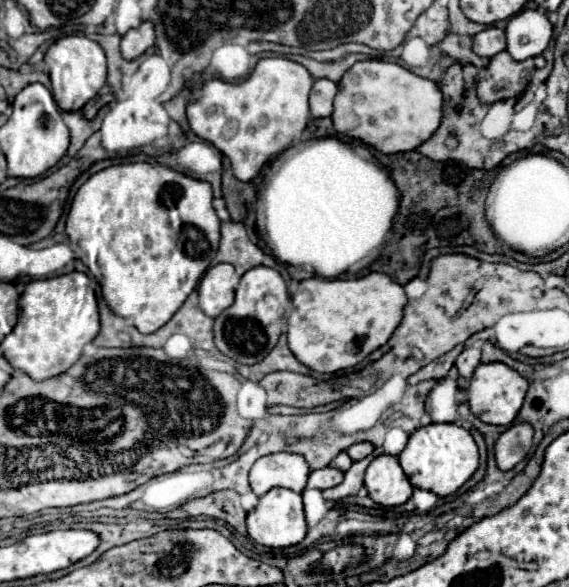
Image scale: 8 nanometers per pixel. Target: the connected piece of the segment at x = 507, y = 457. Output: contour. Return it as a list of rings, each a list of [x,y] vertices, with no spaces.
[[[517,422],[505,430],[495,444],[495,458],[501,470],[511,470],[517,466],[529,452],[533,444],[533,426],[529,422]]]

